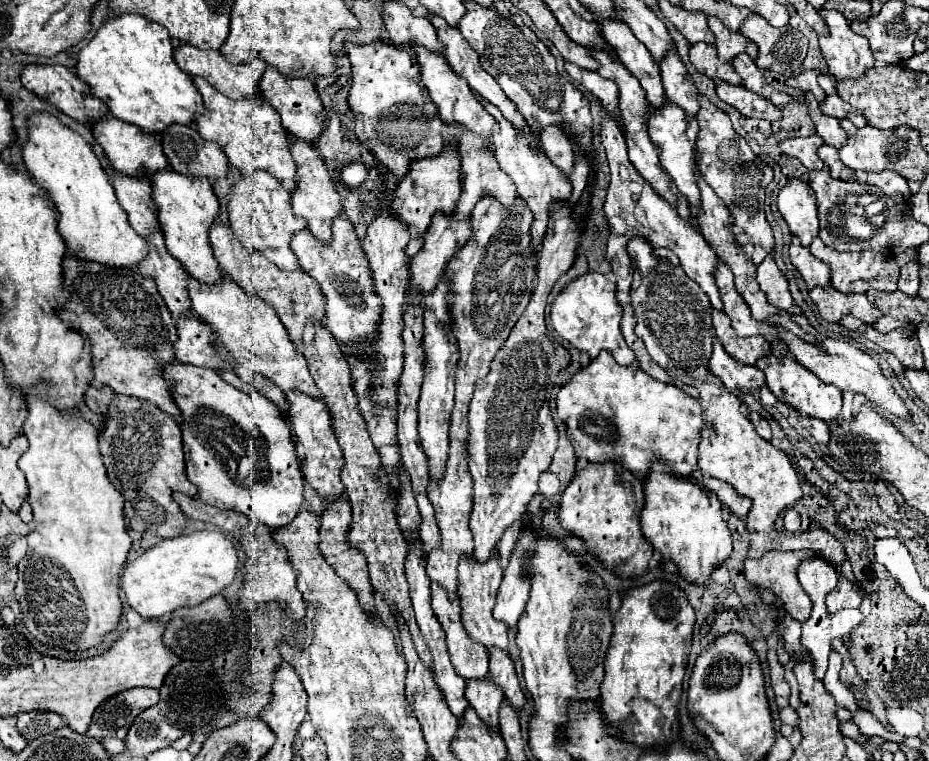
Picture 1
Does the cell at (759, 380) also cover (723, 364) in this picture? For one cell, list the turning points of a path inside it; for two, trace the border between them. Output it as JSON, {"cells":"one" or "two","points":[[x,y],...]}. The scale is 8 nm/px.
{"cells":"one","points":[[748,385],[725,362]]}

